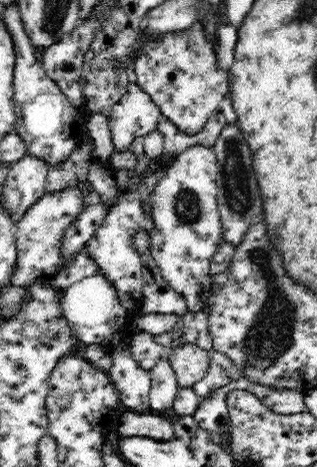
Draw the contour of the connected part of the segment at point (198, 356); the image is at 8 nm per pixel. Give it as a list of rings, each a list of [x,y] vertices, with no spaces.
[[[183,344],[169,350],[168,359],[181,387],[197,387],[207,376],[210,358],[208,351],[195,344]]]

